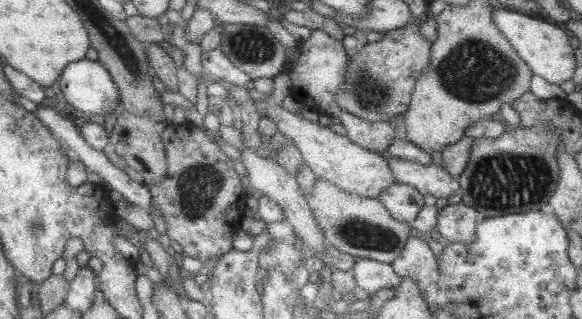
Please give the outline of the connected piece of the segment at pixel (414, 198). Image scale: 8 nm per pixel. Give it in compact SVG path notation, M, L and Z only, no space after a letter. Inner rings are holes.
M395 183L382 188L382 191L376 200L393 219L402 223L410 224L424 206L423 196L414 186Z

